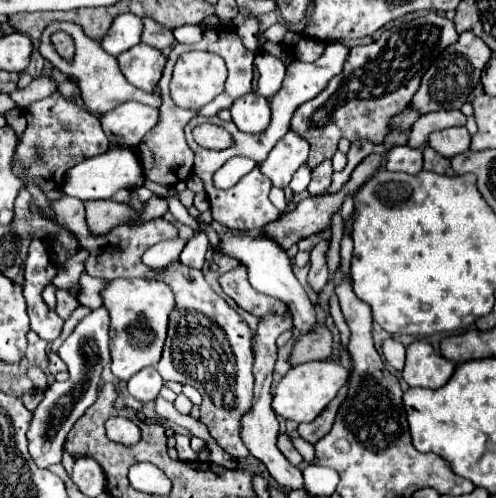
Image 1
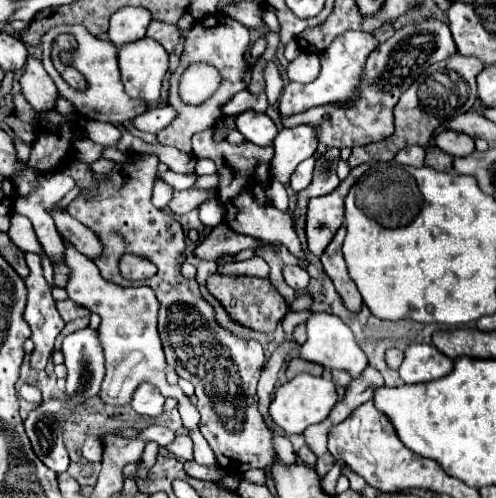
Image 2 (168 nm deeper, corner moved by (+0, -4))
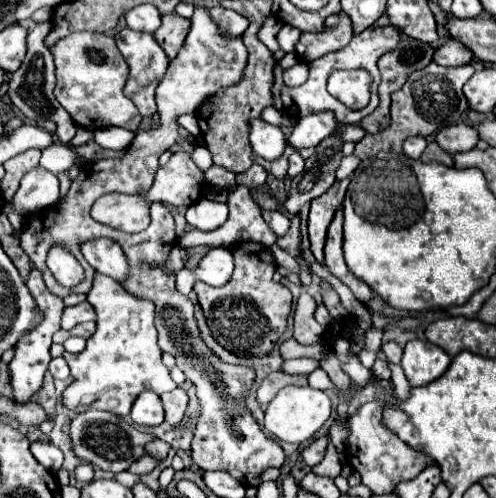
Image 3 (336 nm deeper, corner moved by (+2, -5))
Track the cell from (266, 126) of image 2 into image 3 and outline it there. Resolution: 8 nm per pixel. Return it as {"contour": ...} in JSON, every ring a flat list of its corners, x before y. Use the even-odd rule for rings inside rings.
{"contour":[[254,119,250,123,250,143,254,153,268,161,278,159,286,149,286,137,280,131,280,127,270,125,262,119]]}

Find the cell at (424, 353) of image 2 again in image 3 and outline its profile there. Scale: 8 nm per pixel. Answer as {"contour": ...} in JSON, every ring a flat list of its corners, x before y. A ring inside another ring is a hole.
{"contour":[[410,341,404,347,402,369,412,387,422,387,438,379,450,365,450,357,428,341]]}

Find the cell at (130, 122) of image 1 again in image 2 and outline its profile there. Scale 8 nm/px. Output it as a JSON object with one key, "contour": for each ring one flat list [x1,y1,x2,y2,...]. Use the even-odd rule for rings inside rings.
{"contour":[[170,104,168,106,156,106,156,108,150,108,148,112,140,114,138,118,134,118,134,126,142,132,160,132,176,116,178,116,178,112]]}

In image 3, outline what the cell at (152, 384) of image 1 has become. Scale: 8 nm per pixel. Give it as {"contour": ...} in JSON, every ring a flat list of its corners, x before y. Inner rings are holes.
{"contour":[[144,391,138,395,138,399,132,405,130,417,136,425,160,425,164,421,164,409,160,403,160,395,152,393,152,391]]}

